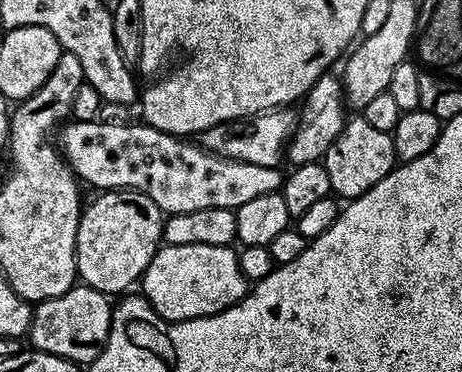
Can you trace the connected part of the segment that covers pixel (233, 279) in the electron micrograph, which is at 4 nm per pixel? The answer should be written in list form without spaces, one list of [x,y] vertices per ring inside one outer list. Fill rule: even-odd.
[[[214,244],[161,245],[142,279],[143,297],[147,298],[159,318],[181,322],[220,314],[240,301],[250,289],[240,267],[240,255],[232,246]]]

